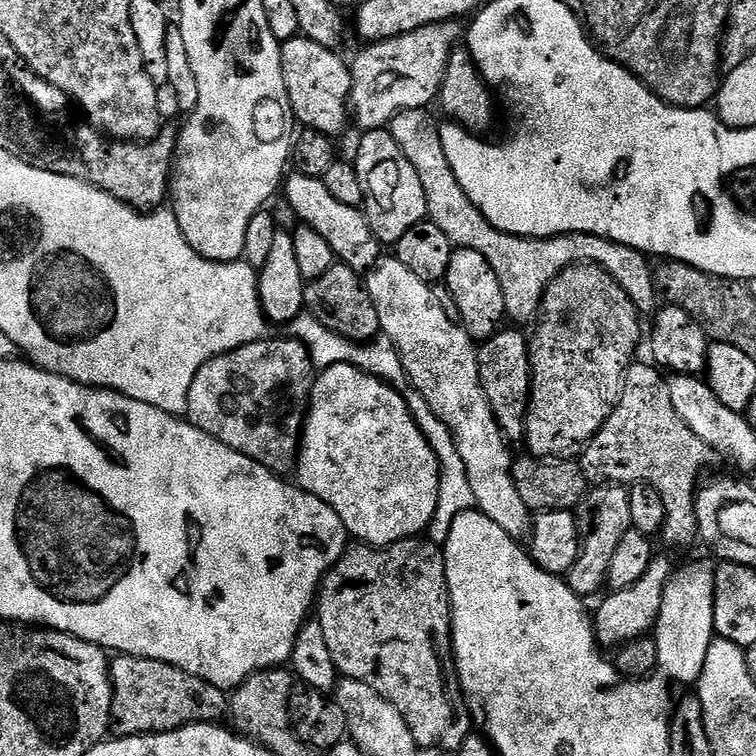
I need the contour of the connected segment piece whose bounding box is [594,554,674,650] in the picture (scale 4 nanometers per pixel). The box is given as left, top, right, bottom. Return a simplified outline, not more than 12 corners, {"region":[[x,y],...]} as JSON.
{"region":[[674,564],[646,574],[594,608],[601,649],[619,649],[661,623]]}

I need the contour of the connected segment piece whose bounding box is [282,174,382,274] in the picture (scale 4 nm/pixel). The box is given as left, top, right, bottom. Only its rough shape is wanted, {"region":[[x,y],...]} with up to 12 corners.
{"region":[[299,174],[282,196],[303,227],[318,230],[339,263],[361,274],[382,245],[361,209],[323,179]]}

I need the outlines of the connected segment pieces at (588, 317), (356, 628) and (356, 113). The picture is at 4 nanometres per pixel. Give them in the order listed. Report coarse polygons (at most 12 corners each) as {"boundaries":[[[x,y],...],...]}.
{"boundaries":[[[598,264],[550,282],[528,336],[523,443],[549,462],[602,430],[641,313]],[[349,547],[314,612],[421,749],[473,735],[444,549]],[[456,20],[372,42],[350,60],[350,112],[387,129],[439,97]]]}

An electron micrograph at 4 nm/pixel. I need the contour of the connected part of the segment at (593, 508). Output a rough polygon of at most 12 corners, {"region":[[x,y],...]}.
{"region":[[593,487],[579,506],[580,553],[566,583],[589,598],[607,585],[633,527],[628,488]]}

